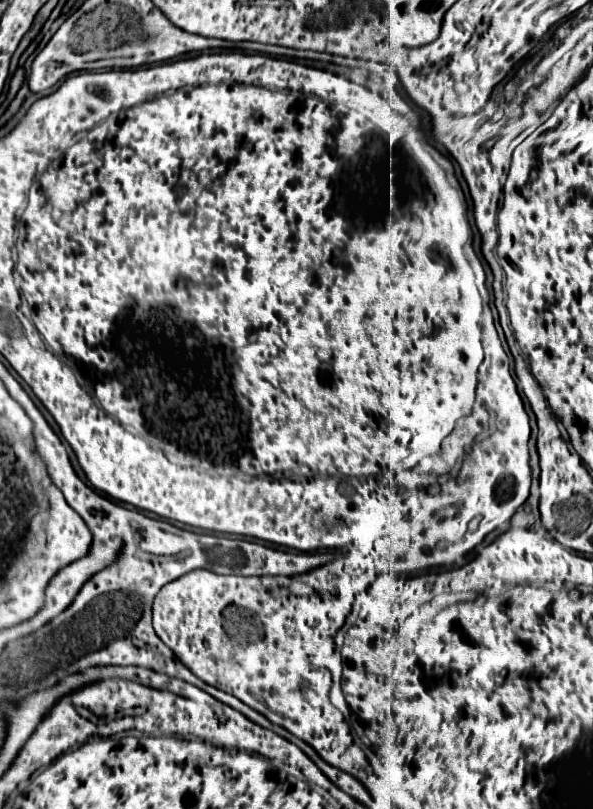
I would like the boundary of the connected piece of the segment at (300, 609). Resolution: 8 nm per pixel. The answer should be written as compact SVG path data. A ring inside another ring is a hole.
M351 551L341 553L329 565L291 577L235 577L195 569L161 587L153 601L153 627L159 639L169 645L199 679L235 695L271 723L303 739L323 761L339 767L337 757L349 755L349 751L355 755L359 747L353 743L341 711L329 701L331 673L325 667L325 657L335 651L335 635L351 613L355 595L365 591L373 579L375 577L365 571L359 575L359 571L351 569Z

